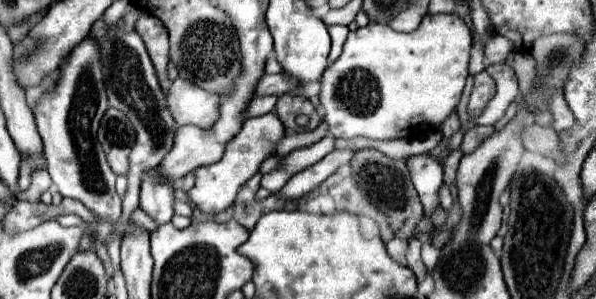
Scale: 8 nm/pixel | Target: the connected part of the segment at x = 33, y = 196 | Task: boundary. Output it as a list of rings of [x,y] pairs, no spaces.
[[[36,170],[32,173],[32,182],[30,189],[24,192],[18,192],[16,197],[18,200],[29,202],[38,202],[42,193],[49,189],[52,183],[51,177],[47,170]]]

